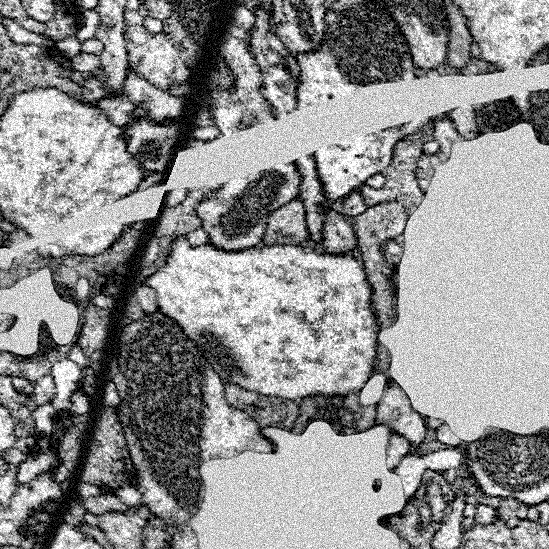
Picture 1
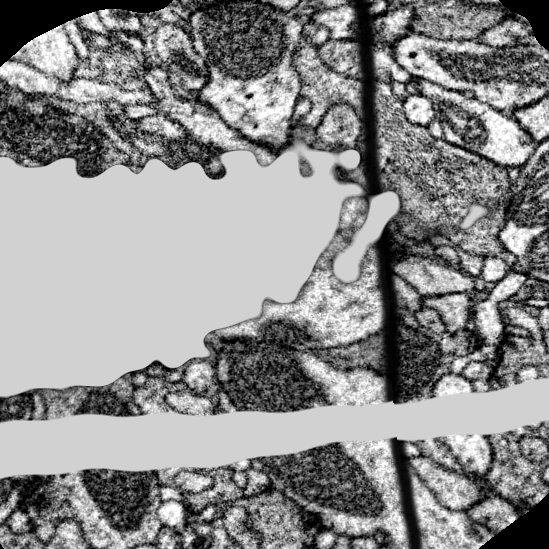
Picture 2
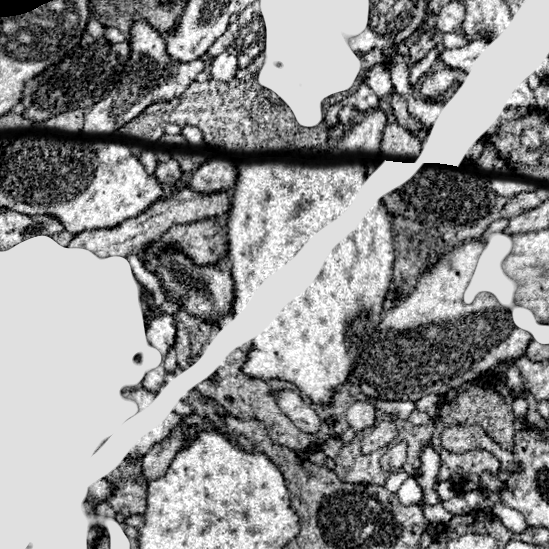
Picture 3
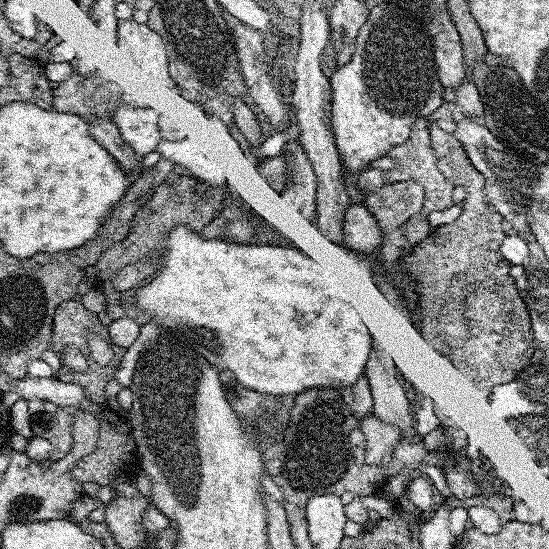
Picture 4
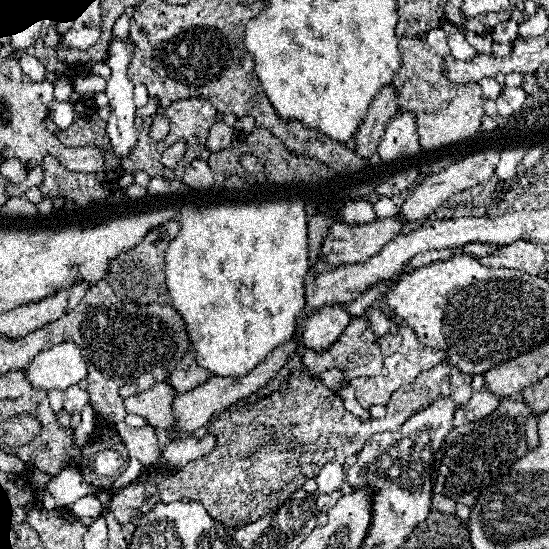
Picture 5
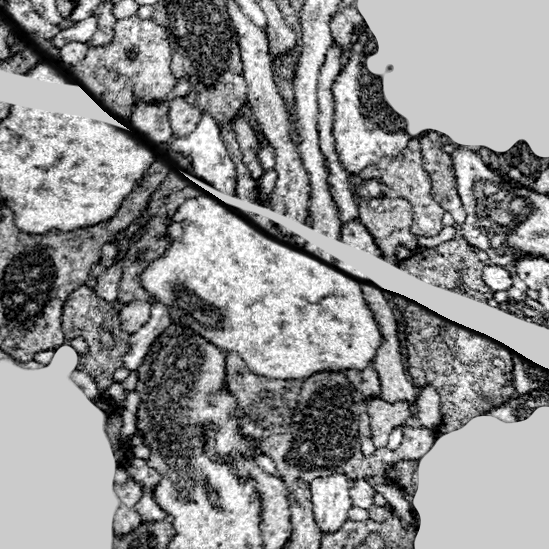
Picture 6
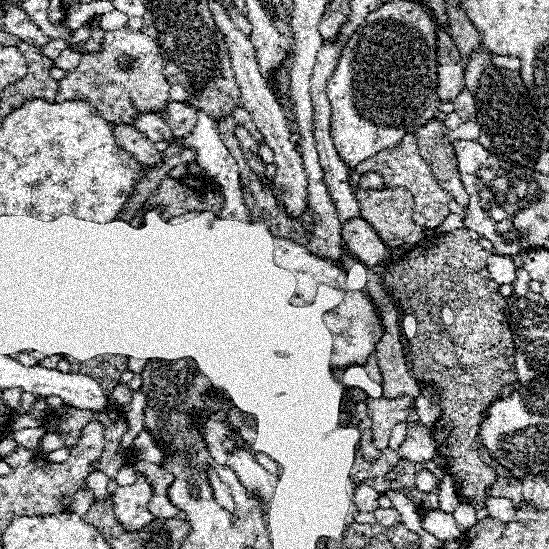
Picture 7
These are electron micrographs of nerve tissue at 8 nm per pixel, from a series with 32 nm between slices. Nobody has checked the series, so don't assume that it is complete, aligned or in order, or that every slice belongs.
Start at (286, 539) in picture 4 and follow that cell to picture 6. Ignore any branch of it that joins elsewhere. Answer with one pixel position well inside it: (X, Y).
(275, 517)

